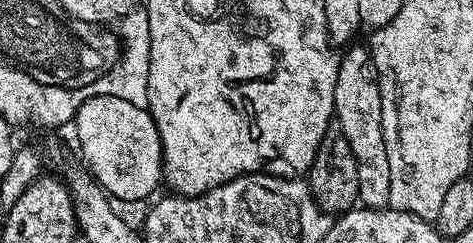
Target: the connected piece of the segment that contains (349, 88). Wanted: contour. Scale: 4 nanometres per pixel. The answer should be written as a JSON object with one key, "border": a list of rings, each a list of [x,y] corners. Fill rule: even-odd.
{"border":[[[352,46],[344,54],[343,64],[339,67],[334,118],[345,133],[345,141],[349,141],[351,152],[357,161],[359,202],[367,207],[377,206],[383,209],[390,204],[391,194],[389,193],[389,157],[385,153],[385,137],[381,125],[379,81],[375,78],[370,50],[366,46],[354,47]]]}

